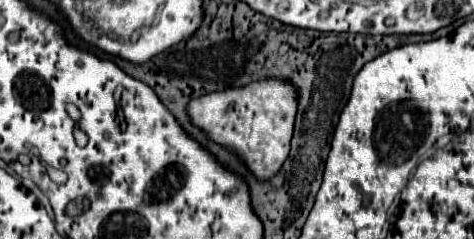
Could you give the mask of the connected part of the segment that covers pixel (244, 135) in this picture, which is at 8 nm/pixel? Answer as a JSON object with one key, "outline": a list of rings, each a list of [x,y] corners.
{"outline":[[[260,78],[236,90],[220,90],[216,94],[204,94],[200,98],[194,98],[188,104],[188,112],[192,122],[204,128],[214,142],[238,152],[246,160],[248,168],[256,174],[256,178],[268,180],[280,170],[290,152],[290,140],[294,134],[294,120],[296,120],[296,88],[290,86],[286,78]]]}

